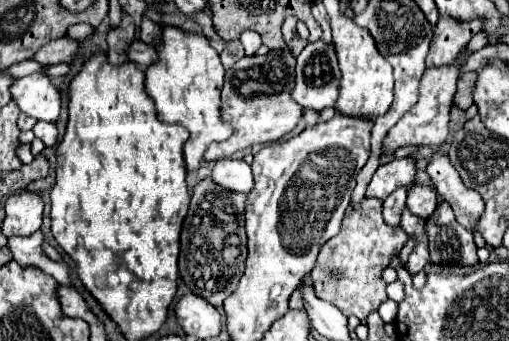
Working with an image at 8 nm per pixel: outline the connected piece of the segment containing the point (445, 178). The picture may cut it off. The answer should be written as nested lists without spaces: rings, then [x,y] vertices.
[[[435,153],[427,167],[427,173],[437,193],[441,193],[443,199],[449,201],[449,205],[453,207],[459,225],[463,225],[471,233],[477,233],[479,217],[483,215],[483,201],[479,193],[463,185],[459,173],[453,169],[447,155]]]

